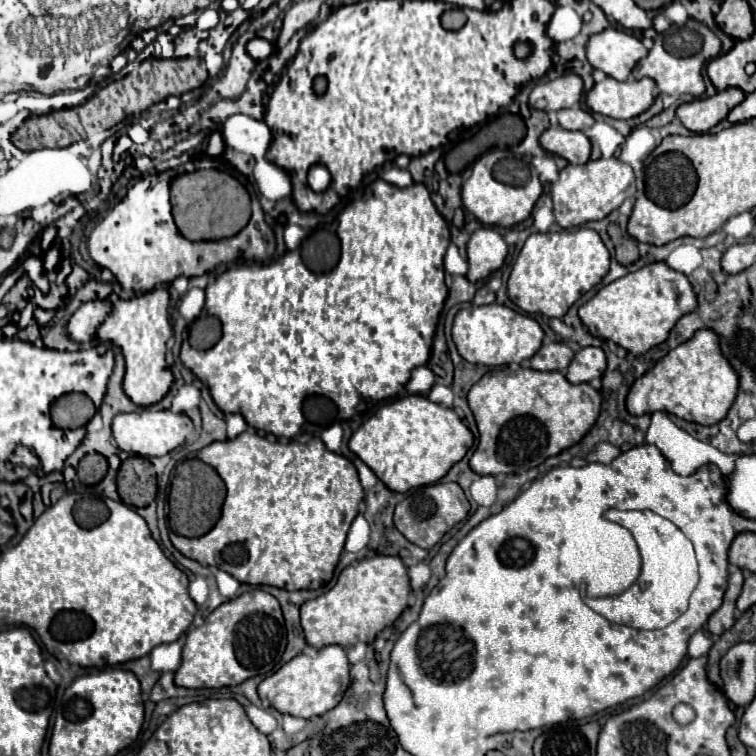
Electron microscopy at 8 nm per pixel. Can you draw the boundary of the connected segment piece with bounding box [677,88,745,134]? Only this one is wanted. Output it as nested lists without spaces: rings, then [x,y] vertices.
[[[727,88],[711,98],[697,98],[697,100],[683,102],[677,108],[677,118],[683,122],[687,130],[695,134],[709,132],[723,118],[727,118],[731,108],[735,108],[743,98],[745,92],[741,88]]]

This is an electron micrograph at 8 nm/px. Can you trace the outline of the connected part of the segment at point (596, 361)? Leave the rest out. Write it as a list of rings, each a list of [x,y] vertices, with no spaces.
[[[587,346],[575,354],[565,376],[571,384],[583,384],[583,382],[591,382],[593,378],[603,376],[605,366],[607,366],[605,352],[601,348]]]

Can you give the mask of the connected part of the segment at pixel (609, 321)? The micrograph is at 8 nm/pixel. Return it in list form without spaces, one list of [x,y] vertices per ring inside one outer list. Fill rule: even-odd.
[[[655,262],[603,286],[587,304],[579,308],[579,318],[593,336],[611,340],[627,352],[639,356],[667,340],[675,322],[697,308],[697,296],[685,274]]]

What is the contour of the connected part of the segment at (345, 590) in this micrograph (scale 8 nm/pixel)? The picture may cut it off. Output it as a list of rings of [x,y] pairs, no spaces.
[[[377,554],[373,558],[353,562],[339,574],[337,584],[329,592],[317,596],[315,600],[307,600],[307,604],[303,604],[303,608],[301,608],[301,624],[303,624],[307,644],[311,644],[317,650],[323,648],[323,646],[329,646],[329,644],[339,644],[343,648],[355,646],[357,642],[367,642],[369,644],[369,642],[375,640],[375,636],[387,624],[395,622],[401,616],[401,612],[409,604],[409,594],[411,594],[411,586],[409,586],[407,566],[403,564],[403,560],[399,556]]]

